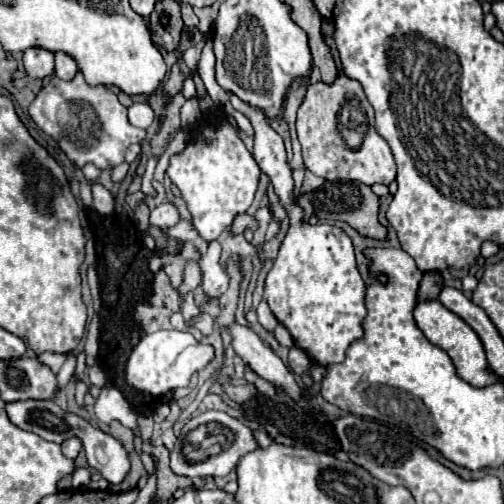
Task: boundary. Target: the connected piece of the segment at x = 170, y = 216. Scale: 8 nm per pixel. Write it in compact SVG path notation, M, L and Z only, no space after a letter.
M160 204L160 208L154 208L152 210L152 216L150 216L150 224L162 228L162 232L174 228L176 224L180 222L180 214L178 214L178 208L174 204Z

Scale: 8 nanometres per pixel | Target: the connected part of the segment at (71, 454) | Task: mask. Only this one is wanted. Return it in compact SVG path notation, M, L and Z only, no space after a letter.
M72 436L72 438L64 440L64 444L62 444L62 454L64 454L66 458L76 458L78 452L80 452L80 448L82 448L80 440L76 440L76 436Z

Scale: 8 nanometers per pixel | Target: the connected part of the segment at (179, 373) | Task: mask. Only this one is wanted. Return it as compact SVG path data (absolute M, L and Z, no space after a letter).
M158 330L154 334L146 334L132 350L126 364L126 380L136 390L162 396L170 390L176 390L178 386L188 386L192 374L204 368L212 360L212 356L214 348L196 342L190 332Z

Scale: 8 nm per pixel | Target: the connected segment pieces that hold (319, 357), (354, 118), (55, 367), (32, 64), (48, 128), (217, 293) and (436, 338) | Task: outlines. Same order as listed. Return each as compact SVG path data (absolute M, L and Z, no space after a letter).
M230 94L230 102L236 110L248 116L254 126L254 160L260 170L270 178L270 186L278 194L284 206L290 226L280 244L278 256L272 270L264 282L264 300L278 318L280 324L288 328L296 346L304 350L316 364L332 366L344 362L346 350L352 342L364 336L364 292L366 284L358 272L354 248L350 238L336 226L330 224L308 224L306 212L294 196L292 168L286 158L284 140L276 134L262 110L252 108L238 96Z
M344 70L332 84L316 82L306 88L298 108L296 132L302 146L306 170L324 180L358 180L368 186L374 182L390 184L396 176L396 164L386 140L374 130L374 108L364 96L358 80L348 80Z
M42 352L38 354L38 360L42 364L46 364L48 368L52 368L52 372L58 374L58 370L62 368L62 364L66 362L66 354L56 354L56 352Z
M28 48L24 52L24 68L30 78L46 78L54 74L54 54L42 48Z
M80 72L70 82L54 76L48 86L36 94L28 112L46 134L58 140L66 156L80 168L88 162L100 170L114 168L124 162L124 152L130 144L144 140L142 128L128 128L126 108L118 102L116 94L106 86L88 86Z
M213 240L208 243L208 248L204 258L200 260L200 270L202 270L202 290L206 302L218 300L226 288L228 288L228 274L220 262L220 244Z
M422 300L422 302L416 302L416 308L414 308L414 322L416 326L422 330L422 334L438 348L442 348L454 362L456 366L456 372L460 378L464 378L466 382L470 382L472 386L488 386L492 382L496 382L496 374L492 374L488 368L488 362L486 362L486 354L484 354L484 348L482 348L482 342L478 338L478 334L460 318L456 316L454 312L450 312L448 308L444 308L440 304L440 300Z

